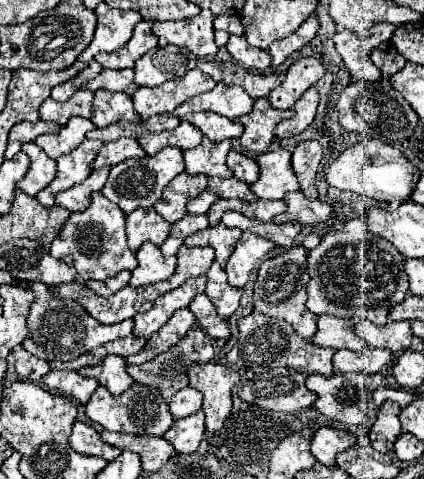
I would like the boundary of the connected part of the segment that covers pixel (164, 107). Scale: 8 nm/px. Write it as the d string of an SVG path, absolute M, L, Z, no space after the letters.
M192 68L182 78L168 80L154 88L138 88L132 96L136 112L142 116L142 120L148 120L150 116L174 112L176 106L190 100L196 94L204 94L216 86L216 80L202 74L200 70Z

